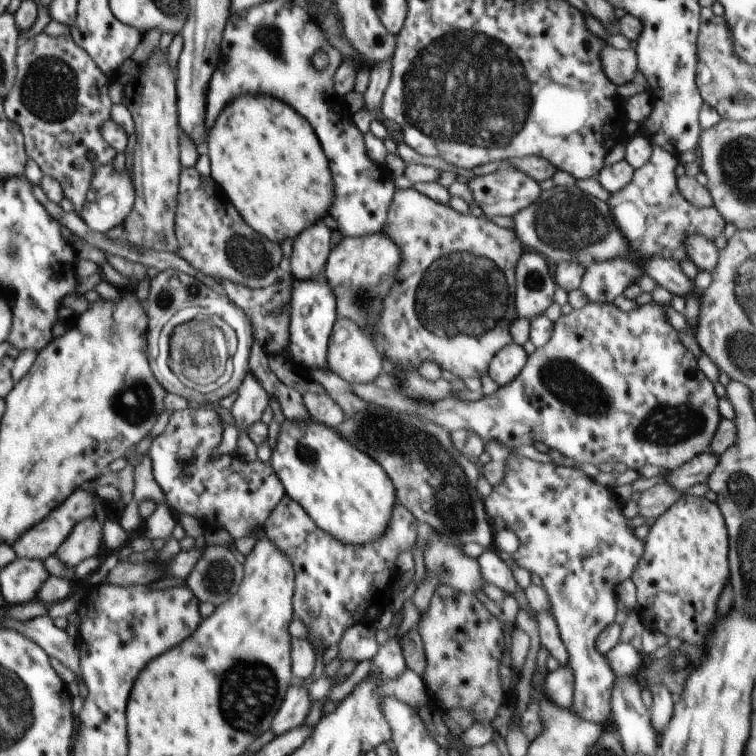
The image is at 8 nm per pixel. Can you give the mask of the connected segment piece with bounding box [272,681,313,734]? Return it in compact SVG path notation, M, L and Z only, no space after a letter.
M300 681L295 683L289 686L278 714L274 716L274 724L272 724L274 734L284 734L284 732L300 726L310 712L313 702L309 697L308 687L301 684Z

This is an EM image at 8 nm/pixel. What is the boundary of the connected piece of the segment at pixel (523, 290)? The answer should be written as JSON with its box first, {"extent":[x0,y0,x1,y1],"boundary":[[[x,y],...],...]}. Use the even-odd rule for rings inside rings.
{"extent":[515,250,555,320],"boundary":[[[525,250],[515,266],[515,308],[518,317],[534,320],[544,314],[554,302],[555,277],[550,274],[546,259],[537,251]]]}

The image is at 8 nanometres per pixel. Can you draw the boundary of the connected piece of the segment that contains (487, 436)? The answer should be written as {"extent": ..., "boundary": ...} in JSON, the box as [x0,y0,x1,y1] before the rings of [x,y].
{"extent":[351,301,721,471],"boundary":[[[590,301],[582,308],[573,309],[570,314],[562,315],[553,322],[554,328],[552,328],[552,336],[548,340],[548,344],[537,348],[532,354],[528,355],[522,372],[510,384],[498,387],[496,392],[476,401],[464,401],[448,397],[436,400],[436,402],[426,402],[426,400],[410,398],[408,394],[404,394],[400,390],[384,389],[373,383],[351,384],[352,392],[367,404],[422,416],[422,418],[441,426],[448,433],[453,433],[458,429],[469,430],[474,434],[479,434],[484,442],[498,442],[498,444],[502,444],[506,448],[511,448],[512,452],[515,452],[521,446],[544,442],[550,449],[559,450],[560,454],[566,456],[566,458],[572,458],[578,464],[594,464],[594,466],[598,467],[599,464],[606,464],[606,462],[612,465],[616,464],[616,462],[624,462],[628,469],[635,471],[642,470],[646,464],[658,466],[662,471],[674,470],[700,456],[700,454],[709,451],[721,421],[721,414],[719,411],[719,398],[714,392],[712,382],[698,368],[697,358],[685,347],[678,331],[666,320],[664,308],[664,305],[653,301],[650,304],[640,305],[636,310],[626,312],[620,310],[614,303]]]}

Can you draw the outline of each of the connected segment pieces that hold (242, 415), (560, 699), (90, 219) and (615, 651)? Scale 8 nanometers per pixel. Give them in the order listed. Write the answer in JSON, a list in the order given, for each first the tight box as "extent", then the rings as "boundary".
[{"extent":[230,373,270,432],"boundary":[[[252,373],[246,374],[237,392],[236,401],[230,411],[237,428],[246,432],[252,424],[262,420],[270,397]]]},{"extent":[544,666,574,709],"boundary":[[[560,666],[555,671],[550,671],[545,676],[544,696],[560,706],[560,708],[572,709],[573,690],[574,690],[574,672],[572,666]]]},{"extent":[79,162,136,233],"boundary":[[[110,162],[110,164],[102,165],[92,178],[87,204],[79,216],[86,222],[90,230],[105,233],[111,228],[124,224],[126,218],[130,216],[132,208],[134,208],[134,200],[136,200],[136,190],[134,188],[133,172],[130,170],[129,163],[122,172],[117,172],[113,168],[112,162]]]},{"extent":[606,642,644,679],"boundary":[[[619,642],[607,652],[606,658],[617,679],[640,678],[644,662],[638,650],[630,642]]]}]

